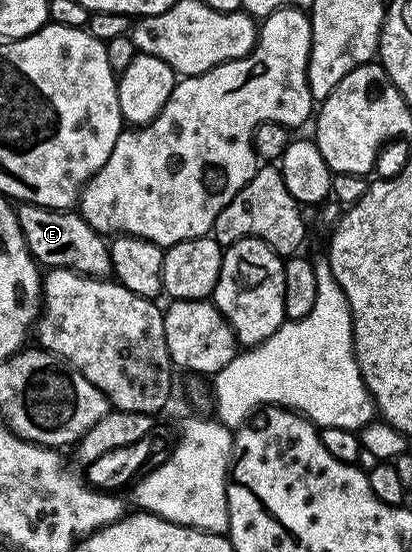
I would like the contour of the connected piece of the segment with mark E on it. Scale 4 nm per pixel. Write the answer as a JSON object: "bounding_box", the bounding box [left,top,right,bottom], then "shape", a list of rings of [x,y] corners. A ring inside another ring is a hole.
{"bounding_box":[16,204,113,278],"shape":[[[21,204],[16,207],[19,228],[31,256],[42,267],[73,270],[91,278],[109,278],[113,273],[109,242],[76,209],[48,210],[42,206]]]}

